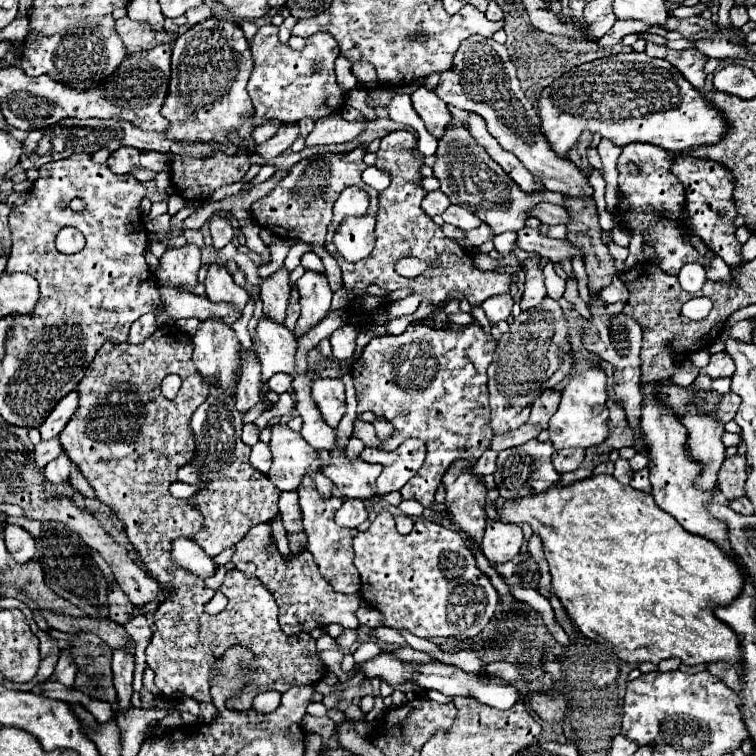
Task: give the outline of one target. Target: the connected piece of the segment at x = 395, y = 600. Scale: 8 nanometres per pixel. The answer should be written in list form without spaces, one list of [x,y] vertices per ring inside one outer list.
[[[384,509],[370,525],[366,533],[354,537],[354,565],[358,567],[362,585],[360,597],[372,609],[378,609],[384,619],[382,625],[394,629],[406,629],[416,637],[436,639],[436,637],[454,637],[458,641],[472,639],[484,631],[498,607],[498,593],[490,585],[490,579],[476,569],[474,555],[466,547],[466,541],[458,531],[452,531],[440,523],[418,521],[414,523],[412,533],[400,535],[394,527],[394,517]]]

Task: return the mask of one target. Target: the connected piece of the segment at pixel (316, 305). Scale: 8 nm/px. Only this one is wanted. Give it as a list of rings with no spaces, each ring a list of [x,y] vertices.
[[[306,271],[296,285],[300,291],[302,313],[294,327],[294,335],[302,337],[328,315],[330,303],[332,303],[332,291],[328,287],[326,275],[320,275],[314,271]]]

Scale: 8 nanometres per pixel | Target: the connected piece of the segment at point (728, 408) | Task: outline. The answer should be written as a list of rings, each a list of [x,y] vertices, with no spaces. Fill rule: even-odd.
[[[734,393],[724,395],[722,401],[720,401],[720,407],[718,407],[718,419],[722,419],[724,423],[732,421],[736,411],[738,411],[738,407],[740,407],[740,403],[742,403],[742,399],[738,395],[734,395]]]

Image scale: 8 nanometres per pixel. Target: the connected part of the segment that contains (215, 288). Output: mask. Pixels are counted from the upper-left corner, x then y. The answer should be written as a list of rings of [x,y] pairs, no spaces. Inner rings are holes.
[[[210,263],[208,265],[206,297],[210,301],[228,301],[228,303],[234,303],[234,307],[238,311],[242,311],[246,301],[248,301],[246,289],[238,287],[232,281],[232,275],[226,271],[226,267],[220,265],[220,263]]]

